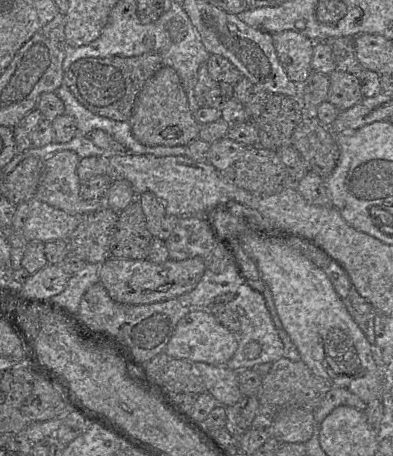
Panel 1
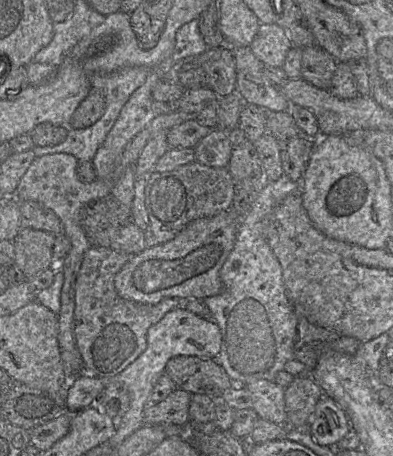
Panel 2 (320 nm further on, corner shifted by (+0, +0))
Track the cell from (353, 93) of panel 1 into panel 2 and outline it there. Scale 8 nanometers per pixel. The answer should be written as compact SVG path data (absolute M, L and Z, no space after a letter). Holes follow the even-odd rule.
M318 45L302 49L301 77L315 87L330 90L337 61Z

